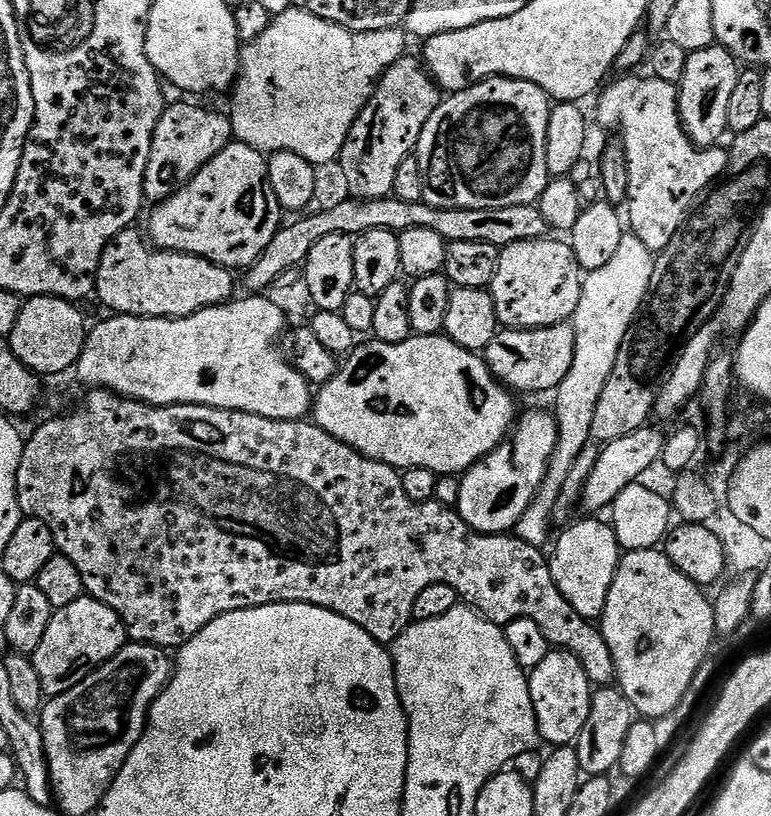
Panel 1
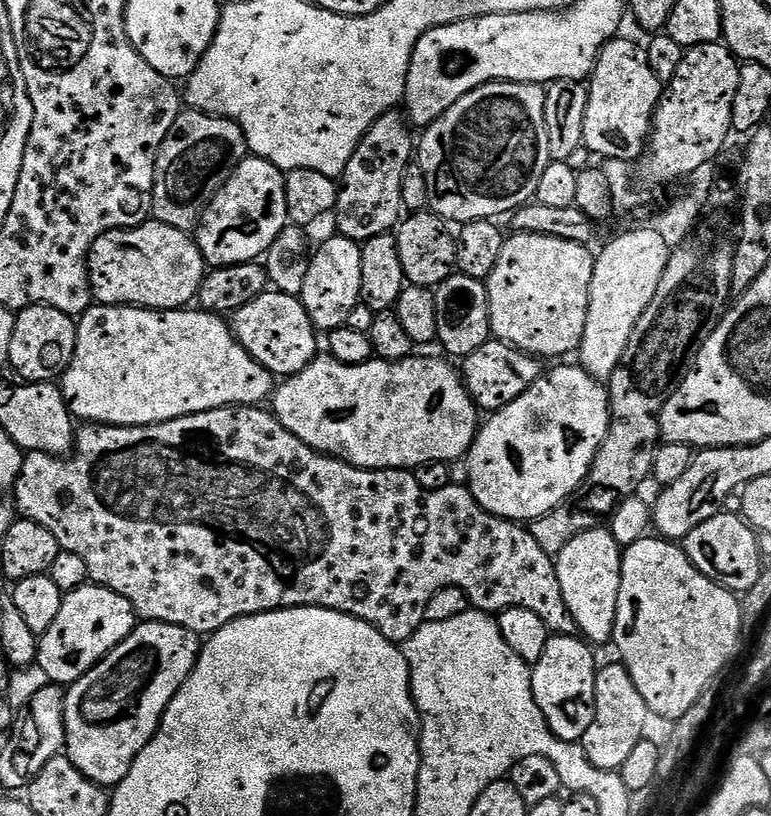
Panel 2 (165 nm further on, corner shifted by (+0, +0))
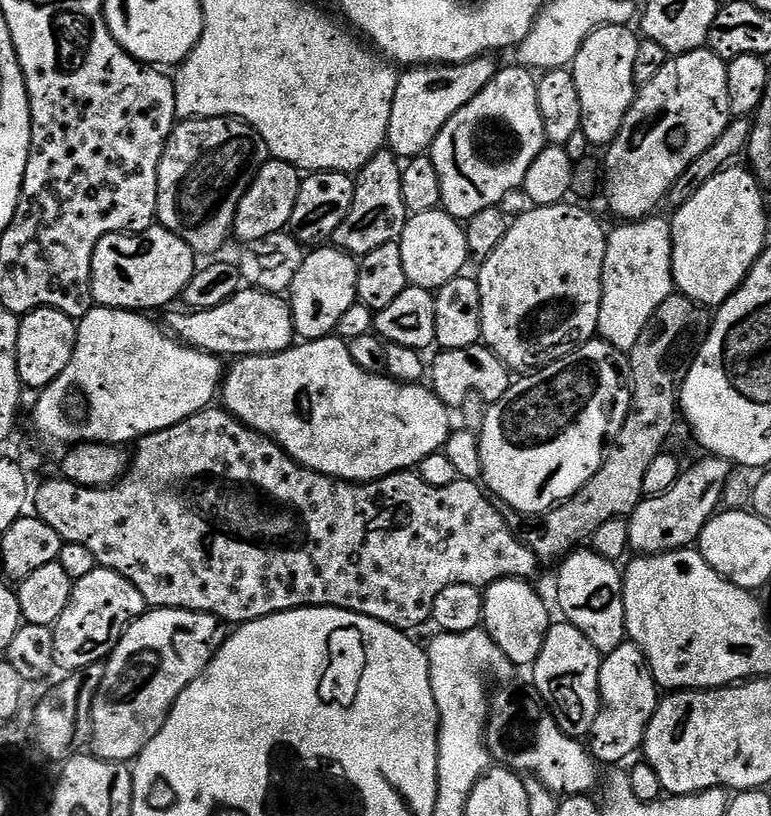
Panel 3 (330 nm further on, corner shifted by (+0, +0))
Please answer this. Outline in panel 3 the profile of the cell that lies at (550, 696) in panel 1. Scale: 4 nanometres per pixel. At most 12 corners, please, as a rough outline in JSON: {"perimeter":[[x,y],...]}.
{"perimeter":[[553,623],[531,683],[567,736],[600,713],[602,654]]}

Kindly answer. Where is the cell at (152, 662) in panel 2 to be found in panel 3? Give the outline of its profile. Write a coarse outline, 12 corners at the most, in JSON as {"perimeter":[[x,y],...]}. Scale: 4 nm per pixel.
{"perimeter":[[152,608],[93,698],[91,755],[135,761],[206,670],[222,621]]}

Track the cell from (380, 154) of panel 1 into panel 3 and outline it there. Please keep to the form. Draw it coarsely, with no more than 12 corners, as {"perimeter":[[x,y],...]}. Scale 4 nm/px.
{"perimeter":[[382,150],[355,173],[330,238],[362,257],[400,239],[410,213],[401,161]]}

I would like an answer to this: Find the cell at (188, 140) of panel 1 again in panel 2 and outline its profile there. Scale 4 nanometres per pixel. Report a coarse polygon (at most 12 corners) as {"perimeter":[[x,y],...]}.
{"perimeter":[[181,111],[156,159],[152,216],[195,233],[249,155],[236,121]]}

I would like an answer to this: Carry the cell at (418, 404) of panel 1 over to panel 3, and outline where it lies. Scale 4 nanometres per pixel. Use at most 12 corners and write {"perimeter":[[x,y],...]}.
{"perimeter":[[335,335],[242,356],[223,407],[304,468],[367,484],[454,425]]}

